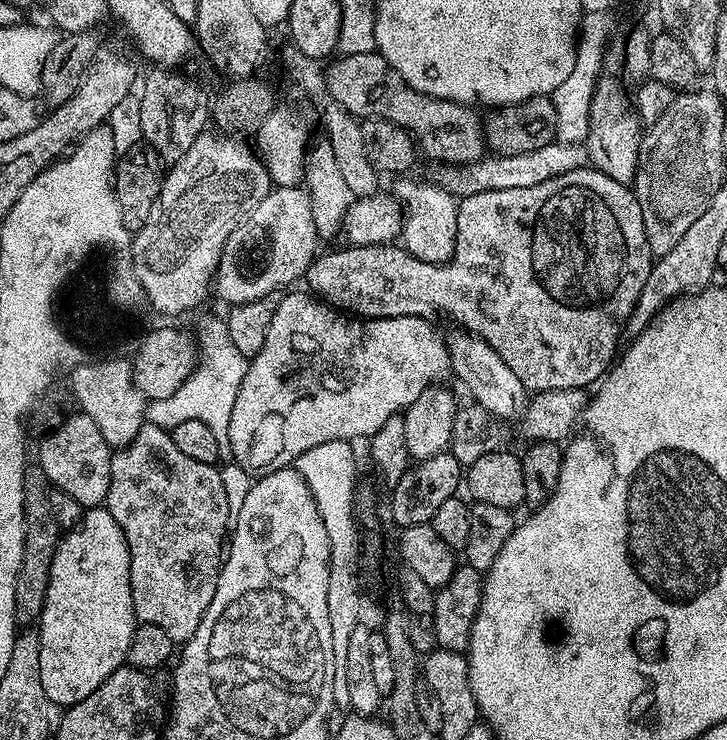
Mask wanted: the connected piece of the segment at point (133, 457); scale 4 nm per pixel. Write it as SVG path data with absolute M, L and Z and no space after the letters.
M147 422L142 424L137 436L128 445L113 451L110 462L110 490L106 507L110 514L114 514L114 522L122 526L122 534L130 550L130 590L134 598L134 614L139 623L153 624L166 630L166 634L172 641L180 646L183 646L190 638L194 638L194 630L198 630L198 622L202 622L210 602L214 602L214 590L218 590L220 565L223 564L226 555L226 537L230 532L230 517L233 515L234 508L233 505L228 505L228 488L224 485L218 469L216 464L194 462L194 458L186 458L186 454L182 454L182 450L174 446L169 429L159 428L156 424Z

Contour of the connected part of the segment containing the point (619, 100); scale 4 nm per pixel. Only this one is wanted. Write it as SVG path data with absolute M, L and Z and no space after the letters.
M597 83L589 106L586 156L591 167L614 178L619 184L631 185L636 179L636 163L640 157L642 125L633 105L612 84Z

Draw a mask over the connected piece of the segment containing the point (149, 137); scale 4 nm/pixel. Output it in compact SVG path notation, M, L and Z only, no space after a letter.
M163 66L151 69L153 72L144 80L144 93L138 96L138 132L143 143L150 145L165 165L177 164L194 146L194 138L205 131L210 124L210 96L203 92L180 70Z

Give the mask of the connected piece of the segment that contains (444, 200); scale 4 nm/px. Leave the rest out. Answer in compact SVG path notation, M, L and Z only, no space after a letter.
M400 180L394 196L402 205L402 244L408 253L427 264L447 264L456 253L458 230L457 197L444 188L432 184L415 184L412 180Z

